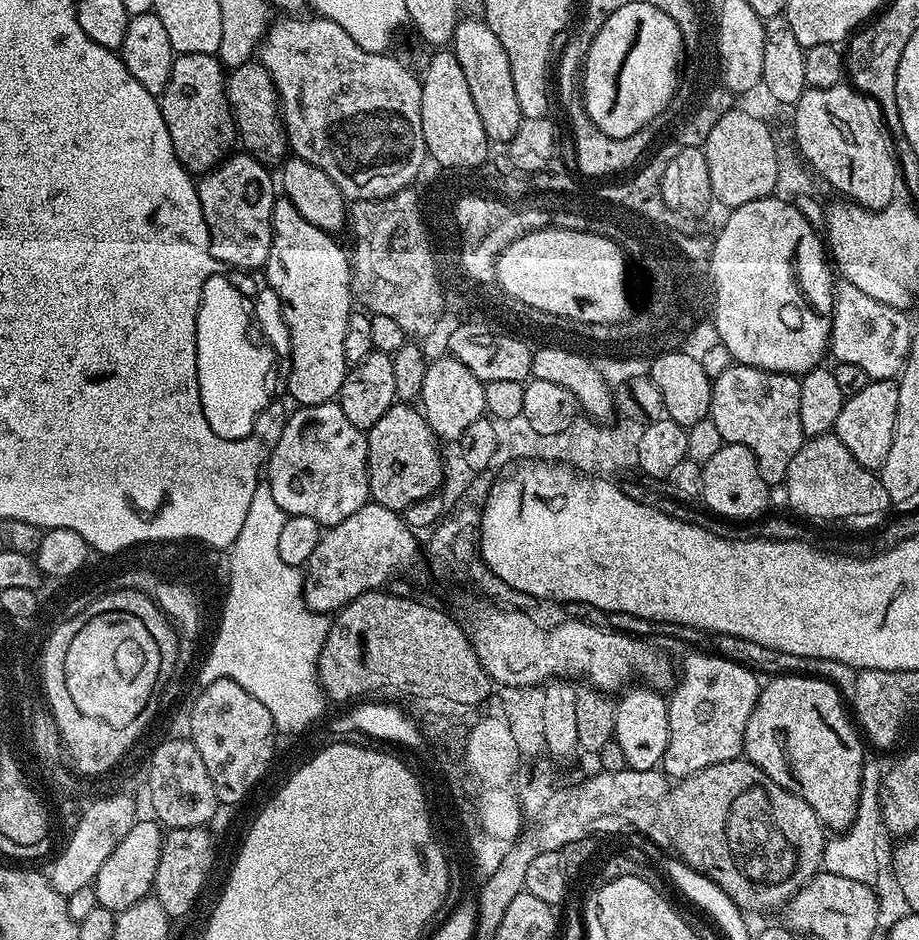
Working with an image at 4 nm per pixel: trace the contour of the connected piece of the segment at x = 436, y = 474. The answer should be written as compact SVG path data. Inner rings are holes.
M397 402L374 422L372 428L367 429L368 437L368 491L371 499L377 504L386 506L390 510L403 513L409 504L427 496L437 495L444 483L444 456L436 449L438 437L432 432L423 411L408 402Z

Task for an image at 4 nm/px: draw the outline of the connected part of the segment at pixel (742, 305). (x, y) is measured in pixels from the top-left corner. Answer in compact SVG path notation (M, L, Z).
M773 194L771 196L763 196L760 200L755 200L754 202L746 202L746 206L738 206L737 208L731 209L727 213L728 221L720 228L720 233L717 236L714 236L712 240L712 260L711 260L711 271L710 271L710 288L711 291L716 291L716 305L712 308L712 316L716 319L716 332L718 335L719 343L722 343L726 346L726 350L730 350L733 361L737 364L745 364L746 366L754 366L758 370L770 370L771 372L787 372L789 374L803 374L808 372L811 368L817 367L821 363L820 360L823 356L826 356L826 353L830 348L830 337L832 334L832 307L836 301L836 293L834 291L834 283L832 284L832 272L834 276L834 268L830 263L829 253L826 251L825 241L822 239L821 233L820 236L817 229L800 213L799 207L795 203L789 202L787 200L780 199L779 196Z

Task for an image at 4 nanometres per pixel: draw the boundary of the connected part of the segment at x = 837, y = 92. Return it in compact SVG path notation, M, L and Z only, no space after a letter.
M841 82L829 88L808 88L794 105L794 112L796 144L808 159L807 167L817 177L820 175L830 187L844 195L841 197L863 208L879 210L897 199L898 145L890 138L884 115L874 98Z

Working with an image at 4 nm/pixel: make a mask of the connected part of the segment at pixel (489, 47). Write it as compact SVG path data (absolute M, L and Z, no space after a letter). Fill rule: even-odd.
M464 18L456 25L450 50L458 58L458 66L462 66L462 74L474 97L478 118L482 118L482 130L486 130L489 141L496 143L497 140L500 146L507 145L508 140L518 134L518 126L525 118L518 106L514 77L510 74L510 58L506 58L502 42L498 42L494 30L490 30L483 18Z

